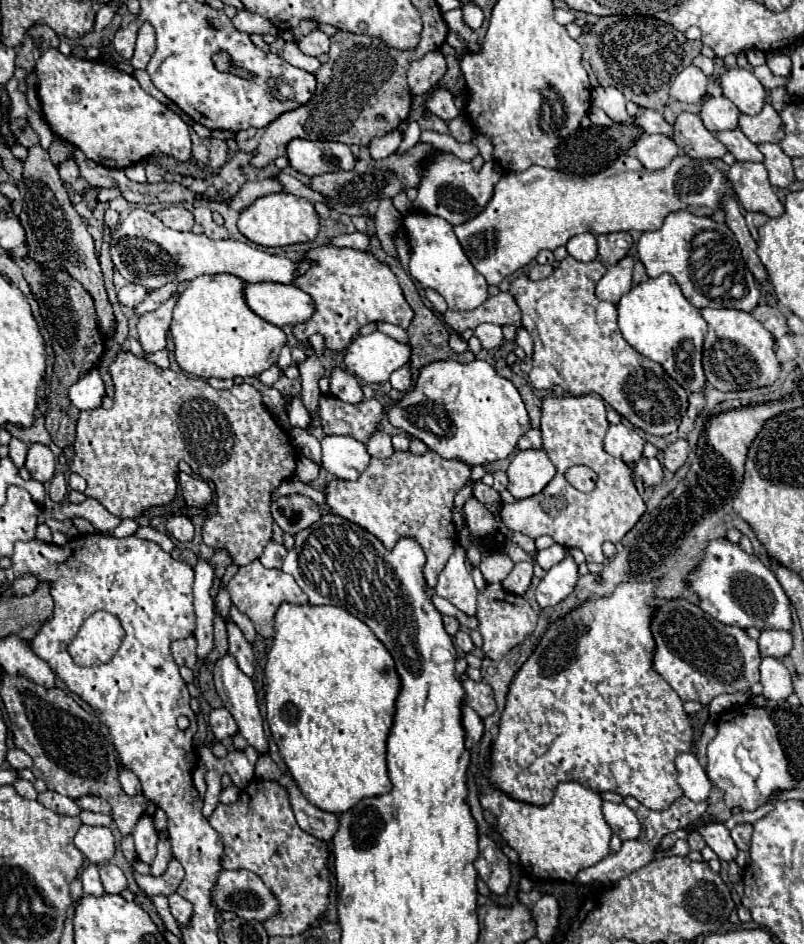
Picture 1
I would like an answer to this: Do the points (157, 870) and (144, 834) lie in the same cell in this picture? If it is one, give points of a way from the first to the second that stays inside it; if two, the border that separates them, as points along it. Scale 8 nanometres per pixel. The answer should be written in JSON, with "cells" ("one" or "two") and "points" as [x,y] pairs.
{"cells":"two","points":[[151,865],[157,854],[159,833]]}

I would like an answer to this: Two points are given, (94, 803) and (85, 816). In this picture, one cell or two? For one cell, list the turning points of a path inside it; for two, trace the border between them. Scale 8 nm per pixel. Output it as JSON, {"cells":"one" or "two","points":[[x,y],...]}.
{"cells":"two","points":[[81,810],[89,810],[92,812],[113,815]]}

